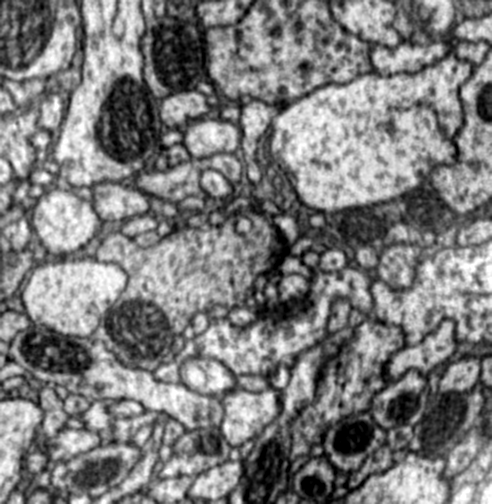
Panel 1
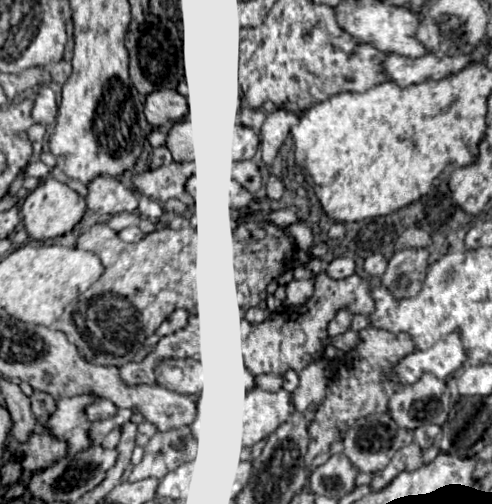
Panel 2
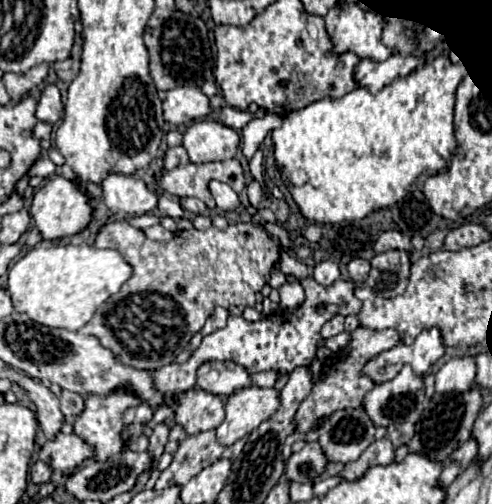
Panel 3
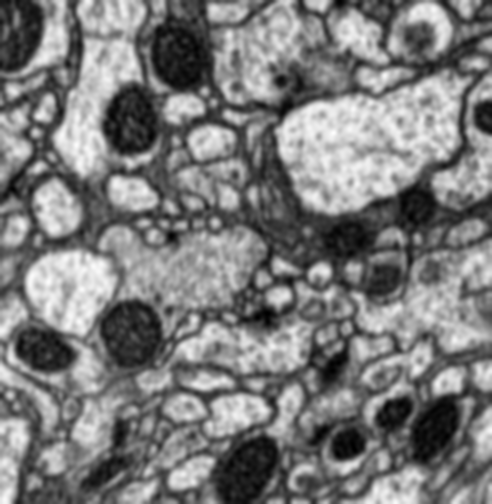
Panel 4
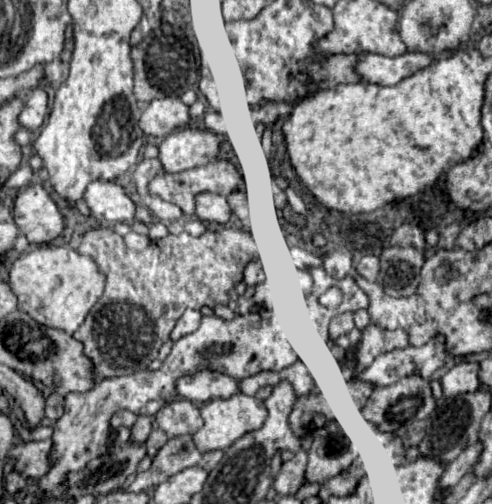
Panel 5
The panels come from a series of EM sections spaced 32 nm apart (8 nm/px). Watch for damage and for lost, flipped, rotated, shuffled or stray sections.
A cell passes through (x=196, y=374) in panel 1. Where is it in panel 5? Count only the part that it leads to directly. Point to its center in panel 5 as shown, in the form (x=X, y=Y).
(x=203, y=386)

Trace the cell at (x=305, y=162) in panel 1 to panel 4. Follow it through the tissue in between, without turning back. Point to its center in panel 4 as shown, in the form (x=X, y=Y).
(x=340, y=152)

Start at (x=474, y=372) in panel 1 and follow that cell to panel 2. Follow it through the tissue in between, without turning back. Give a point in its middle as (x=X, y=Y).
(x=479, y=380)

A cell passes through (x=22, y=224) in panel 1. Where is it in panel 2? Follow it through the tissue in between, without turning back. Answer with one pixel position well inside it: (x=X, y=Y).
(x=5, y=222)

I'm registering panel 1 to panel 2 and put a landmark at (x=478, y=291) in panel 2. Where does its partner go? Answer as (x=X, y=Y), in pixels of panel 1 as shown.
(x=470, y=285)

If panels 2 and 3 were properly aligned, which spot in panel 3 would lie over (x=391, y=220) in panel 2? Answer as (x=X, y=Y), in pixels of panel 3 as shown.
(x=368, y=223)

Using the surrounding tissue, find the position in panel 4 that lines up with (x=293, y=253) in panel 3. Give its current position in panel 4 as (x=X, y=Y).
(x=285, y=252)

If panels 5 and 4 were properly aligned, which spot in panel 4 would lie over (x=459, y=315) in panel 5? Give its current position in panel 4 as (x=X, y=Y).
(x=447, y=315)

